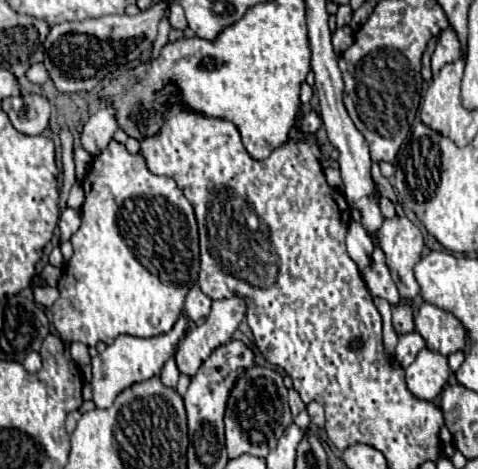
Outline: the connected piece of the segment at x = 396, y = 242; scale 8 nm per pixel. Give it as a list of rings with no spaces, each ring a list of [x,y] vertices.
[[[396,216],[390,220],[384,220],[382,228],[378,230],[380,246],[386,254],[386,262],[390,266],[392,278],[398,286],[402,300],[412,300],[420,286],[414,278],[414,264],[420,260],[424,250],[422,232],[404,216]]]

